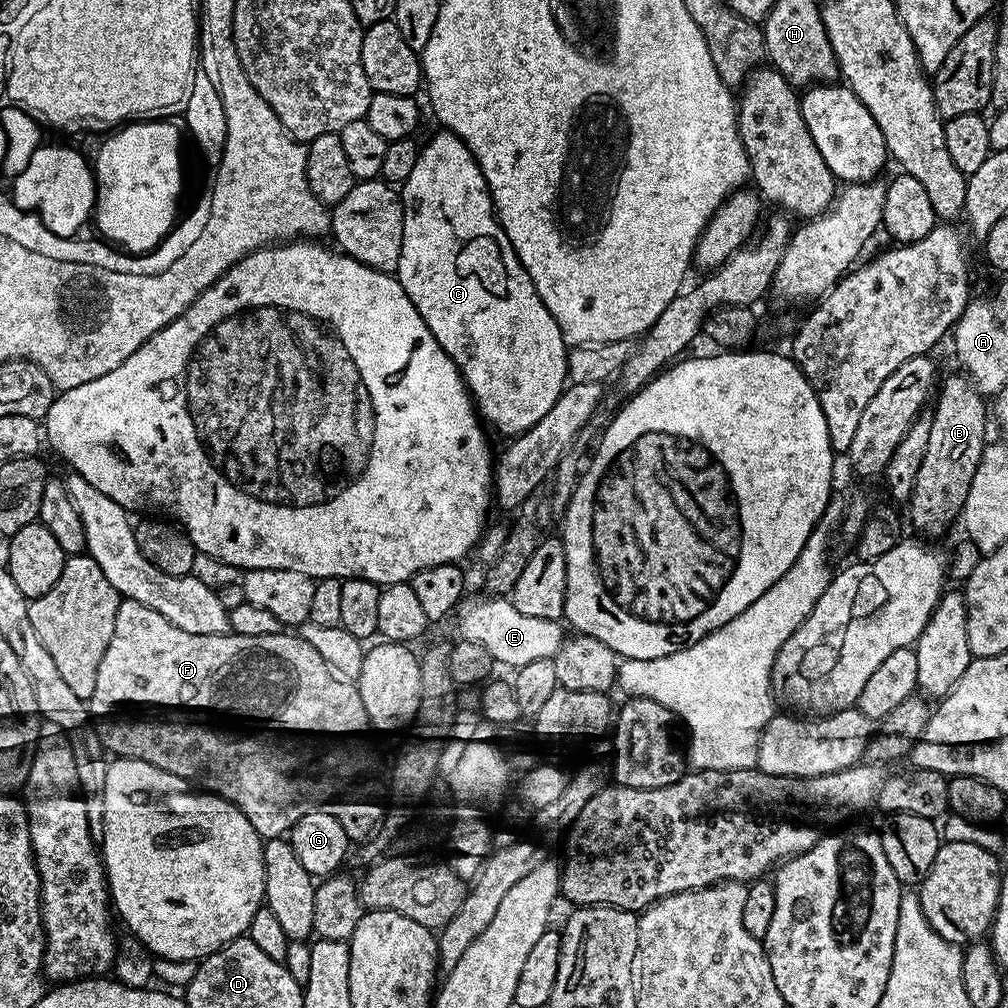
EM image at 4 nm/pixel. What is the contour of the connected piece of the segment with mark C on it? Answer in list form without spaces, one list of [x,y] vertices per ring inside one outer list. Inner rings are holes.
[[[440,130],[437,136],[432,136],[428,140],[428,145],[423,145],[418,154],[418,162],[414,162],[414,171],[410,173],[410,178],[402,186],[402,199],[404,202],[404,225],[402,226],[402,258],[398,258],[398,270],[395,277],[399,280],[402,290],[414,302],[418,314],[422,314],[422,322],[434,334],[436,341],[446,350],[446,354],[456,363],[460,369],[460,374],[464,378],[464,384],[468,387],[472,397],[472,403],[476,405],[476,411],[489,425],[493,424],[502,435],[507,438],[515,438],[521,432],[530,430],[548,411],[554,402],[564,393],[566,381],[568,380],[567,358],[569,345],[564,343],[564,335],[554,322],[550,310],[546,310],[544,297],[538,294],[530,274],[522,266],[510,238],[502,230],[499,220],[496,219],[496,210],[492,195],[488,192],[488,183],[474,158],[474,154],[464,143],[462,138],[458,138],[453,132]]]

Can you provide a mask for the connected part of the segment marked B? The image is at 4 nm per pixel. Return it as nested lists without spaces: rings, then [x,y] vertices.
[[[967,375],[943,377],[935,397],[936,409],[930,412],[930,442],[926,446],[926,458],[918,469],[911,500],[907,501],[908,516],[924,538],[940,536],[961,515],[966,494],[970,494],[970,482],[974,482],[974,470],[984,453],[986,437],[984,427],[990,424],[990,408],[985,397]]]

